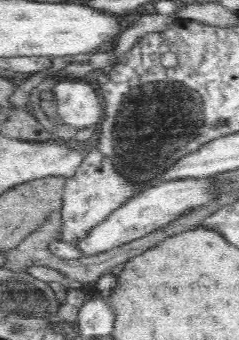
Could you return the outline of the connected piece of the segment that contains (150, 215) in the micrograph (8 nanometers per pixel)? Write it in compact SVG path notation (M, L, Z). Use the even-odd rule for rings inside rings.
M210 176L166 180L158 186L148 188L111 212L108 218L94 226L84 238L73 240L71 243L80 250L82 257L90 257L122 246L133 239L149 235L188 211L207 205L217 195L217 190L221 187L219 184L211 182L209 178Z

